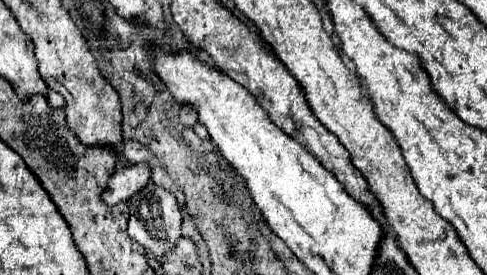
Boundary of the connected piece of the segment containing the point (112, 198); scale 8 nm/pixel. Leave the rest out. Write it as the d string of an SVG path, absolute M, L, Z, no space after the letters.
M145 162L129 164L127 168L121 168L111 176L111 180L103 192L103 200L107 204L119 204L123 200L129 200L135 192L145 188L149 180L151 180L149 164L145 164Z

